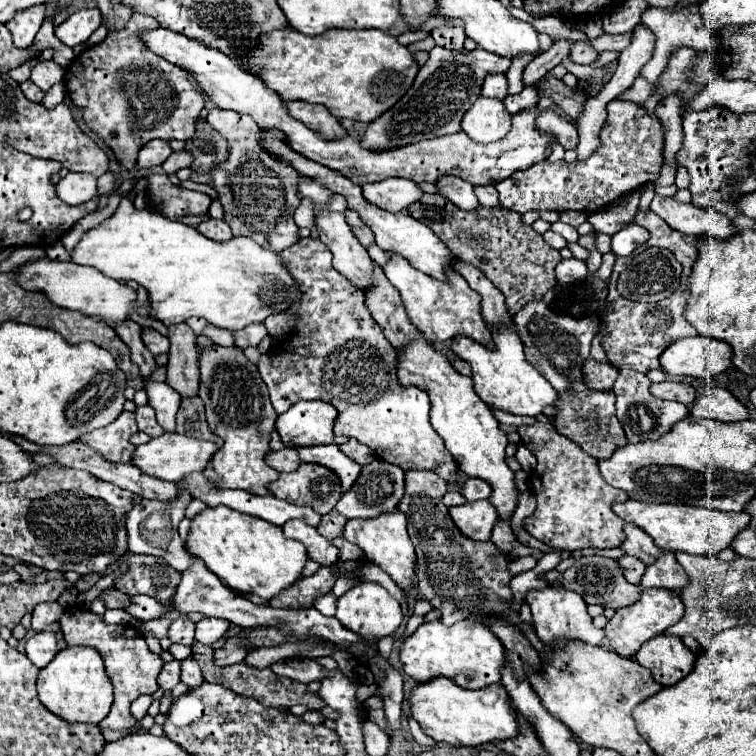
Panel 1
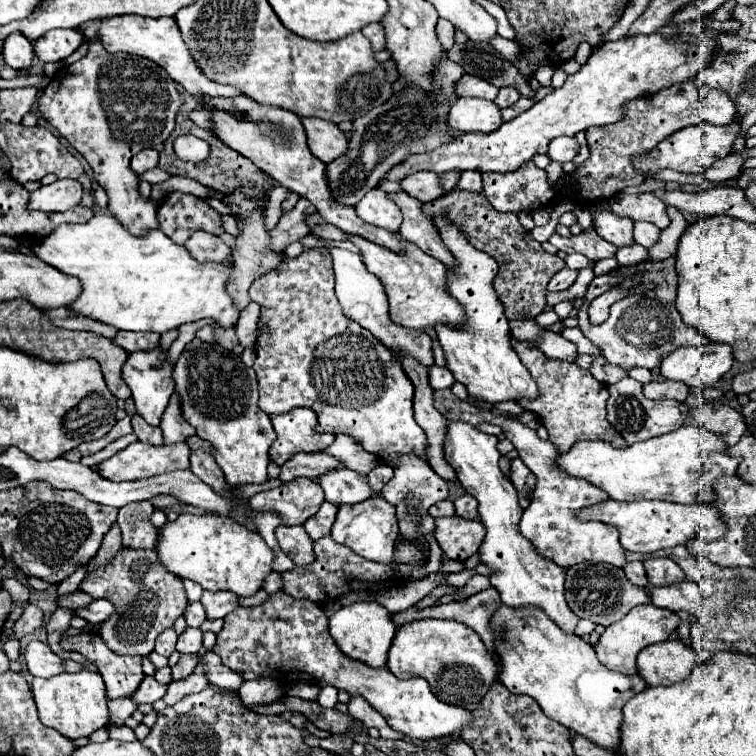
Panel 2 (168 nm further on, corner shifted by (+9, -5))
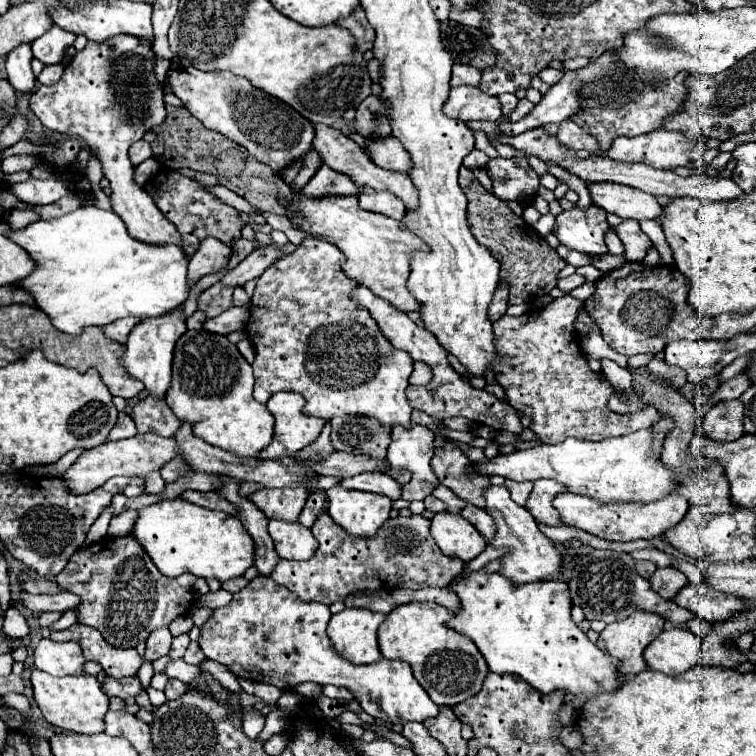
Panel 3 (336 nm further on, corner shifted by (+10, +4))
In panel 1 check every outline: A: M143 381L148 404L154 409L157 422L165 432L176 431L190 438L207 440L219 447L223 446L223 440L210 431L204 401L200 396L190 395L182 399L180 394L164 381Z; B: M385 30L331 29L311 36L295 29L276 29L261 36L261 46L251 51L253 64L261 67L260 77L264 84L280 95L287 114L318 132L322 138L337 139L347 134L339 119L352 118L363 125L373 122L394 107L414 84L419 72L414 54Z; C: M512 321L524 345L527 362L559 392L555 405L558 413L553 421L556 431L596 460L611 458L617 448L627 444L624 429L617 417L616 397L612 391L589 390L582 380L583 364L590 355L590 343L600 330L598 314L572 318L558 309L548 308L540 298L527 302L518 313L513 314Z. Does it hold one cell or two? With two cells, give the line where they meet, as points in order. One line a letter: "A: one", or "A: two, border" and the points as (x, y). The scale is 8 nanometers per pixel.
A: two, border (182, 399), (176, 412), (175, 430)
B: two, border (285, 102), (292, 99), (303, 99), (309, 102), (321, 103), (338, 119)
C: two, border (581, 379), (567, 392), (559, 394)

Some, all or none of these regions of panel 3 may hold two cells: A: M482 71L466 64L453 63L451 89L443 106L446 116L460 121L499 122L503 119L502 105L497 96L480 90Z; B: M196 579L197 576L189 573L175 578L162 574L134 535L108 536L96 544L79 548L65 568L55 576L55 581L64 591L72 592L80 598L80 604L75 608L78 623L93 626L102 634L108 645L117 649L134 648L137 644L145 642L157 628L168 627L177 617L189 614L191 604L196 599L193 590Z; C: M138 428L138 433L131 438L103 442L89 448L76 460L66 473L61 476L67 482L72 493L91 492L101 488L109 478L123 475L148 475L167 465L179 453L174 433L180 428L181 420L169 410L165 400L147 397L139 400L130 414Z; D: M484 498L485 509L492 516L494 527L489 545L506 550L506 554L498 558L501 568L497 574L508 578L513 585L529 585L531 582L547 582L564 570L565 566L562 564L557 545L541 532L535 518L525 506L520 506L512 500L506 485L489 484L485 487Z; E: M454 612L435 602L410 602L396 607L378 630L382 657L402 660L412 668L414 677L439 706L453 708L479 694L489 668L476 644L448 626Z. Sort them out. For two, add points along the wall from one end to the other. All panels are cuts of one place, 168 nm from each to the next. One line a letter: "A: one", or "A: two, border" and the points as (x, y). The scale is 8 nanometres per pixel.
A: two, border (451, 87), (462, 84), (478, 87)
B: one
C: two, border (138, 433), (152, 432), (157, 435), (172, 437)
D: one
E: one

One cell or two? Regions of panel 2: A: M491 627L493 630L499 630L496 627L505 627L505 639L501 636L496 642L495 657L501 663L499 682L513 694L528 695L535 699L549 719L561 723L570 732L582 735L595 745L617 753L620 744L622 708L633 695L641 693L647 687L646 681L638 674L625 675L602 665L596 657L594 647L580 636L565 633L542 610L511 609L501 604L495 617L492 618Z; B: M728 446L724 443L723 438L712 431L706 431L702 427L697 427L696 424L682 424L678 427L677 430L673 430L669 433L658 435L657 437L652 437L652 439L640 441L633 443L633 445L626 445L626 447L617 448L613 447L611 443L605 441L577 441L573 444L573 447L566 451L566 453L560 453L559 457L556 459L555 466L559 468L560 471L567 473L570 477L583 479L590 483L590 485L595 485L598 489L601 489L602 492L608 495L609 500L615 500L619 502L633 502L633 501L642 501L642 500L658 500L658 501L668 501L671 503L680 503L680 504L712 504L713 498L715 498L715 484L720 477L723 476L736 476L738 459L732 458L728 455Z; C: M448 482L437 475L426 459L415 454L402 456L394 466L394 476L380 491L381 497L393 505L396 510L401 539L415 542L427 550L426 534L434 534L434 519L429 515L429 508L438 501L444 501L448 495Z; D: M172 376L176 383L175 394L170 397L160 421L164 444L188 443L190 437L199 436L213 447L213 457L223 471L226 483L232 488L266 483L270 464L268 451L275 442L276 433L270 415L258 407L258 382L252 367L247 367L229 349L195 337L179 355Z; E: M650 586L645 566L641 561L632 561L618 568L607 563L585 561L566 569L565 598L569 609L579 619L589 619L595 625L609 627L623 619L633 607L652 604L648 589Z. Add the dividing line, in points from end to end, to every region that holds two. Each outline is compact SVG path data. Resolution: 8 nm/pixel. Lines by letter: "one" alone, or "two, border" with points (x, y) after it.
A: one
B: one
C: one
D: two, border (175, 394), (179, 397), (180, 412), (192, 426), (196, 435)
E: two, border (622, 568), (625, 577), (630, 582), (645, 588)

